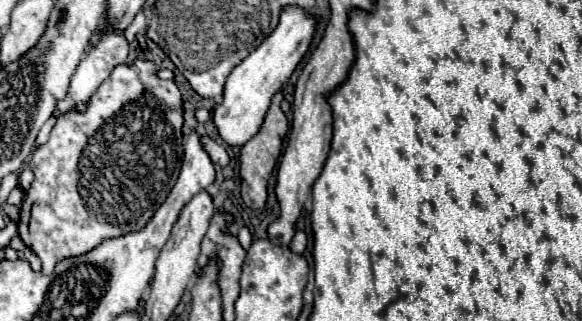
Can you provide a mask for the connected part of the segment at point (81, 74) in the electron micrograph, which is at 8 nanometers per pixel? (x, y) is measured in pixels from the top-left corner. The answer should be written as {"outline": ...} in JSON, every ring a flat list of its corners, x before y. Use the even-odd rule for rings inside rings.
{"outline":[[104,20,102,26,100,26,100,32,96,36,96,42,88,48,88,52,80,60,80,64,78,64,78,68,76,68,72,80,70,80,70,86,66,90,66,96,56,102,56,108,54,108,52,116,60,118,68,112,86,112,86,108,90,104,90,98,94,96,96,88,110,76,114,66,126,62,126,56,128,56,128,40,124,38,124,32,112,28,110,20]]}

